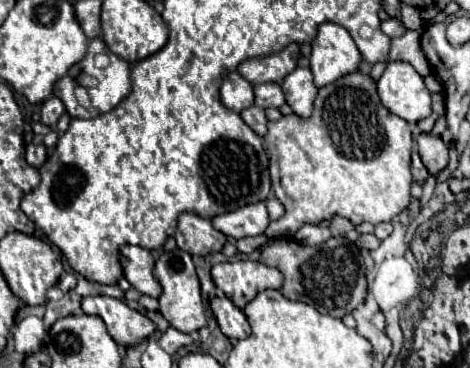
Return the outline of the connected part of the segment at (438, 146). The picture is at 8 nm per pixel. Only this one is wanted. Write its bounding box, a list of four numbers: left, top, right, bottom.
[417,134,449,176]

